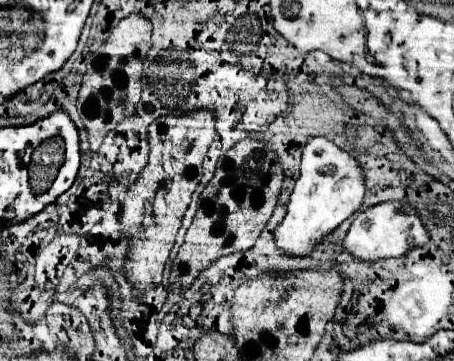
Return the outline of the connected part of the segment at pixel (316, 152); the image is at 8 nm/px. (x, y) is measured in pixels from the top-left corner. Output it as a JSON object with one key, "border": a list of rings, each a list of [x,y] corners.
{"border":[[[324,136],[312,138],[302,152],[300,178],[296,180],[294,192],[290,194],[288,214],[274,230],[278,248],[286,254],[308,254],[316,242],[326,238],[338,228],[350,214],[354,214],[366,194],[366,176],[362,164],[344,148],[338,148]]]}

